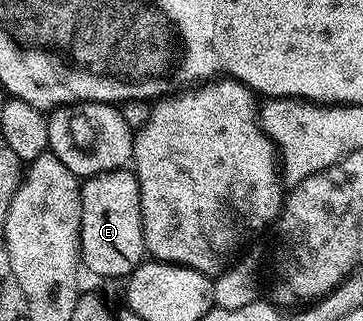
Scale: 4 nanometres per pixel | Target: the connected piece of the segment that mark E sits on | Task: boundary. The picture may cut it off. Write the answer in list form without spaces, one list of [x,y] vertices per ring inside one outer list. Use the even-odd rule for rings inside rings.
[[[127,167],[102,171],[96,175],[86,176],[82,180],[79,196],[81,197],[79,253],[82,266],[86,270],[88,267],[95,275],[122,280],[145,259],[139,178],[134,170]]]

